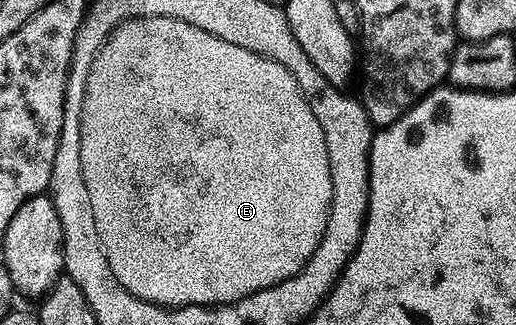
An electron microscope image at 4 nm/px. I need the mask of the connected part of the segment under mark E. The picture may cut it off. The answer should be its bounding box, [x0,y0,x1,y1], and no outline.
[81,16,331,308]

